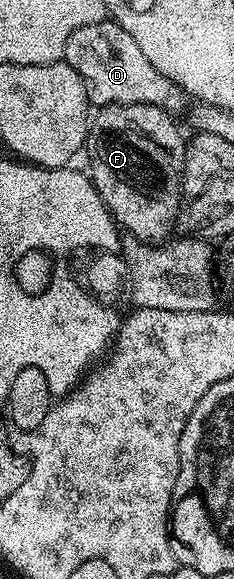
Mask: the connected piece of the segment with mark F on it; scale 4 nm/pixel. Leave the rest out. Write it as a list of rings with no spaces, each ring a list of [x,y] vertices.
[[[115,103],[99,108],[90,119],[86,147],[89,152],[92,150],[92,183],[102,201],[106,201],[108,211],[117,224],[123,230],[125,227],[127,234],[141,243],[163,244],[173,234],[182,210],[180,182],[184,172],[186,135],[180,132],[179,125],[172,119],[175,118],[161,107],[145,103]]]

